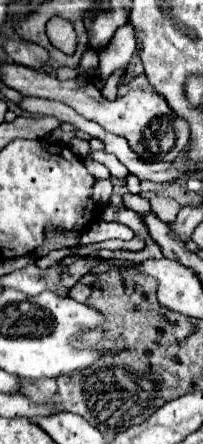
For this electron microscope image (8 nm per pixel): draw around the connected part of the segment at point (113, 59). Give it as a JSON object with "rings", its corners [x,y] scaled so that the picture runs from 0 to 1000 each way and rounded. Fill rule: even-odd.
{"rings":[[[635,54],[596,59],[567,72],[547,99],[507,117],[488,117],[498,176],[478,176],[488,185],[458,185],[488,203],[507,200],[507,189],[537,167],[557,167],[586,153],[626,153],[626,144],[665,117],[665,104],[675,104],[675,90],[665,90],[655,63]]]}

